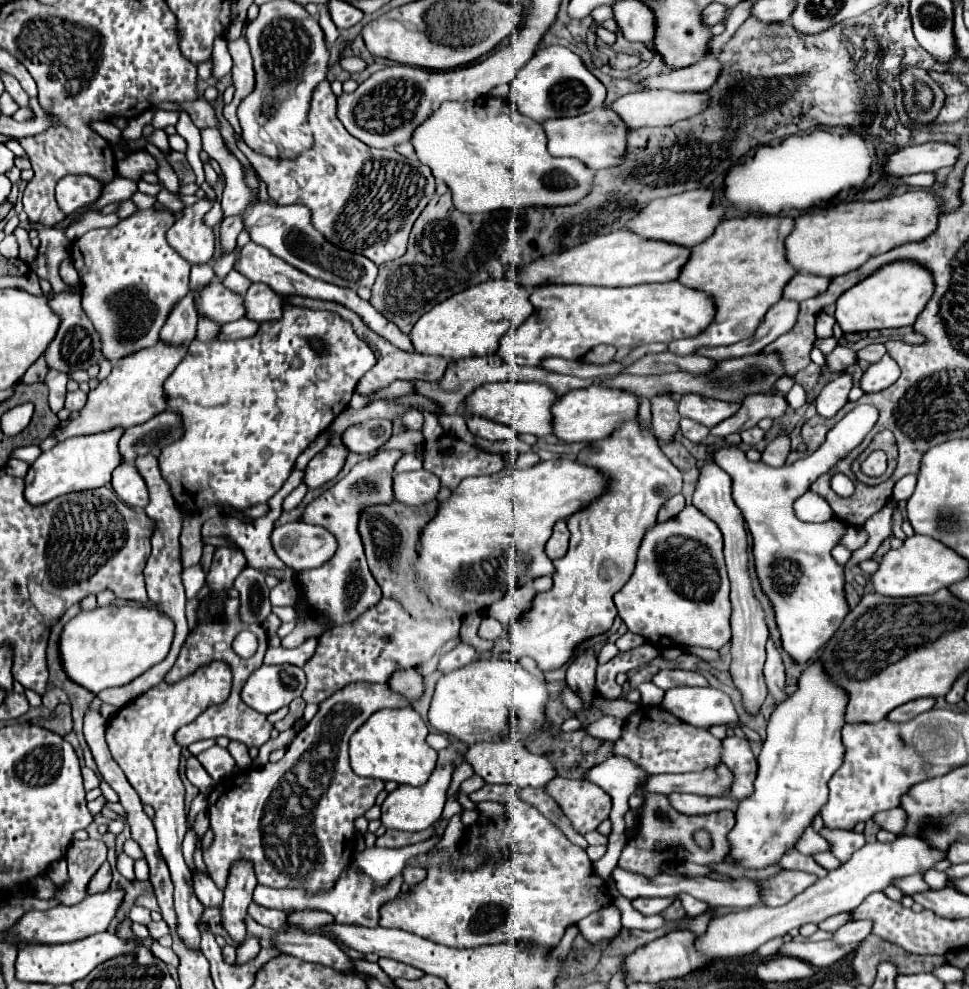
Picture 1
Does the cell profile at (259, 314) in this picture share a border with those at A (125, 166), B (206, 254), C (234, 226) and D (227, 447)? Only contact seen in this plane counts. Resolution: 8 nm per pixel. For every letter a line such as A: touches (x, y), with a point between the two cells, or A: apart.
A: apart
B: apart
C: apart
D: touches (277, 319)

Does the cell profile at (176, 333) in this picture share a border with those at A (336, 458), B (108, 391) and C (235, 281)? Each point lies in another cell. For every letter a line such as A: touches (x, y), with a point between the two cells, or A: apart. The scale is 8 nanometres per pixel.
A: apart
B: touches (172, 343)
C: apart

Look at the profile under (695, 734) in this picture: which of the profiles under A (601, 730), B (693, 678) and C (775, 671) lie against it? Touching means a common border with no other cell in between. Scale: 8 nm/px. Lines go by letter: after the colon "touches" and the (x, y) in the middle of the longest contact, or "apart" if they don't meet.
A: touches (622, 731)
B: apart
C: apart

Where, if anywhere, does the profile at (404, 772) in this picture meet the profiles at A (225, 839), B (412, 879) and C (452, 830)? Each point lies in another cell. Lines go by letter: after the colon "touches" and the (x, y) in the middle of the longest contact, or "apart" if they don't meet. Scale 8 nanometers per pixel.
A: touches (355, 732)
B: apart
C: apart

